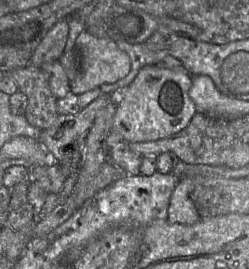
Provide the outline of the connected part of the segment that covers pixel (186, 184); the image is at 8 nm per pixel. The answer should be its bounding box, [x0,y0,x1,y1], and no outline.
[166,176,200,225]

